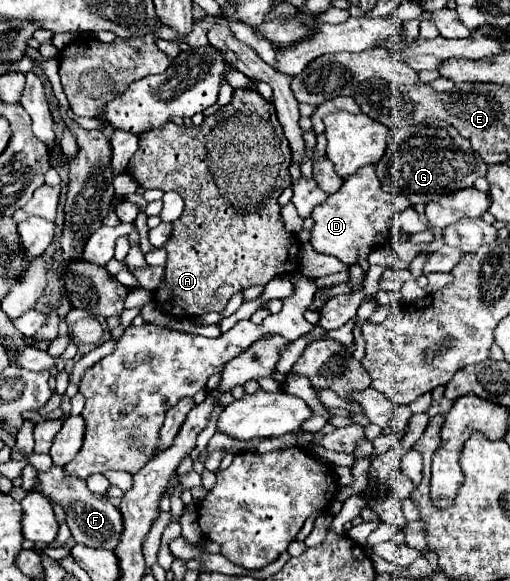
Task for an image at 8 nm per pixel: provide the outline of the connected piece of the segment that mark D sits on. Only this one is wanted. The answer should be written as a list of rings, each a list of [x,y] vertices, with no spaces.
[[[365,165],[357,173],[349,175],[341,189],[327,197],[325,203],[317,205],[311,213],[315,225],[313,225],[313,239],[311,245],[317,253],[327,253],[337,257],[343,263],[357,263],[357,249],[367,247],[387,247],[389,239],[393,237],[393,219],[397,213],[405,211],[409,203],[403,197],[389,195],[381,189],[375,167]]]

